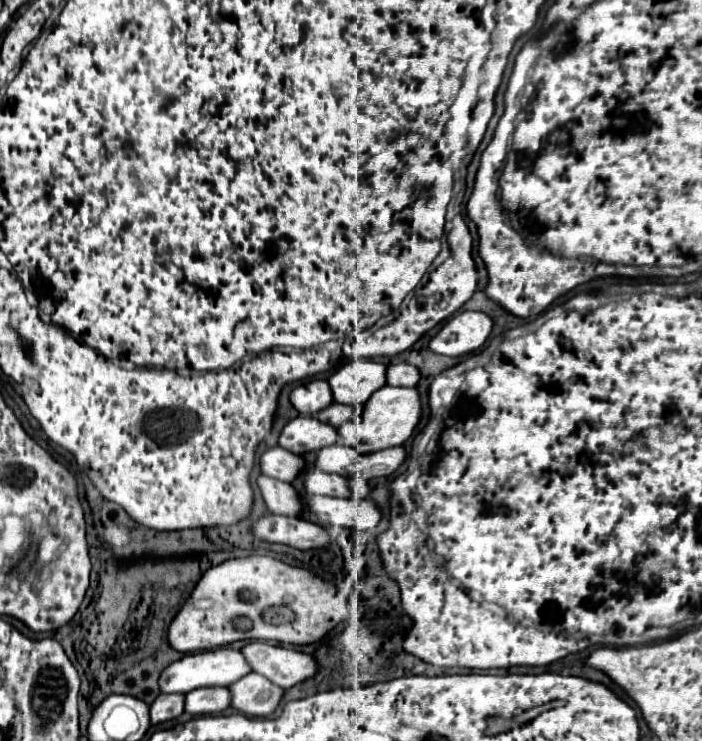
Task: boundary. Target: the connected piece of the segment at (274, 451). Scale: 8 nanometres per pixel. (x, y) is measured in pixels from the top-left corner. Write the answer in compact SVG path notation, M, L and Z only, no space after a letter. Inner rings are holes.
M281 446L269 448L261 456L261 472L265 476L271 476L283 482L293 482L303 468L305 468L303 456L295 456L293 452L283 450Z

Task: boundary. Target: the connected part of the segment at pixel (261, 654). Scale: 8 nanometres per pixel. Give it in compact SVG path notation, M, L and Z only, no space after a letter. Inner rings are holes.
M251 642L241 650L253 672L263 674L281 688L291 688L317 674L317 660L285 646L271 646L267 642Z

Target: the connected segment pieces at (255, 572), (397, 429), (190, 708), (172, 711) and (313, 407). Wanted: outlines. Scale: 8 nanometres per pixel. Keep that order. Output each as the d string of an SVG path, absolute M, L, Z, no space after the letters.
M247 556L227 560L209 568L197 582L191 598L169 626L169 644L179 652L215 650L235 640L275 640L281 644L305 646L319 642L329 630L351 616L351 600L343 596L335 584L315 576L313 572L289 566L269 556Z
M383 386L367 400L365 410L363 410L363 420L361 424L357 424L355 432L351 432L351 424L345 424L339 428L339 434L345 438L345 444L353 446L359 454L369 454L369 452L377 452L377 450L391 448L391 446L401 446L409 440L409 436L417 428L421 420L421 412L423 408L419 402L417 388Z
M199 688L187 694L185 712L193 716L201 714L219 714L231 706L229 688Z
M159 694L151 704L151 724L173 720L183 714L185 694Z
M311 380L311 382L299 384L299 386L291 392L291 404L293 404L293 406L299 410L299 414L303 414L303 416L317 414L321 408L327 408L329 404L333 404L331 388L327 386L325 380Z

